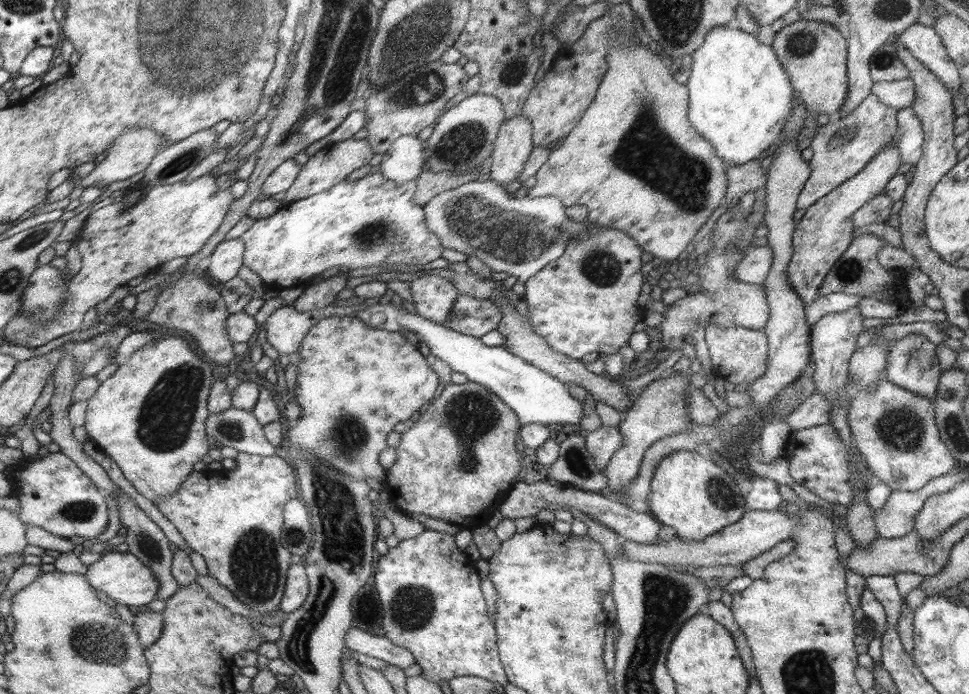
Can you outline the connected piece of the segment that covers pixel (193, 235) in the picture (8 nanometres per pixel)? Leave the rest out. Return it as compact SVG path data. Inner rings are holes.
M208 174L190 182L180 181L174 184L146 186L146 189L147 191L142 192L135 205L123 207L122 202L112 203L88 216L88 221L86 221L88 226L84 226L76 239L77 248L83 257L83 266L81 271L72 277L71 296L68 296L68 299L62 303L62 309L57 314L57 318L47 320L47 322L35 322L29 320L27 316L18 314L3 330L5 342L28 348L38 348L38 346L44 346L44 344L60 338L60 336L83 330L86 314L98 304L112 298L118 288L132 282L136 276L146 275L148 270L152 270L172 258L188 257L199 252L223 224L224 216L228 214L228 206L234 200L231 190L218 188L216 178L212 178Z

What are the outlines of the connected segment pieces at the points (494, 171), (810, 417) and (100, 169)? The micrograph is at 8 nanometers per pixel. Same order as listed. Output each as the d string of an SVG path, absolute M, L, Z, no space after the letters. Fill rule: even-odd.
M521 114L510 120L505 119L490 158L490 178L494 182L505 187L522 174L522 168L534 150L532 137L533 126Z
M815 389L815 393L806 402L794 408L785 421L793 432L829 424L831 421L831 402Z
M129 128L81 184L86 188L94 185L104 188L112 182L128 180L146 170L164 146L163 136L151 128Z

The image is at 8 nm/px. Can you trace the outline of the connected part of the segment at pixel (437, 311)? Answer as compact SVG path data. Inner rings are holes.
M424 275L411 282L410 291L414 310L428 320L446 325L454 301L459 296L455 284L436 277Z

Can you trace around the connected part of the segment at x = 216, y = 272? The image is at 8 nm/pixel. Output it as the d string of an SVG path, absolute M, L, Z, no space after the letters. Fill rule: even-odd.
M241 238L224 240L211 254L208 267L212 278L220 283L231 281L243 265L246 244Z

